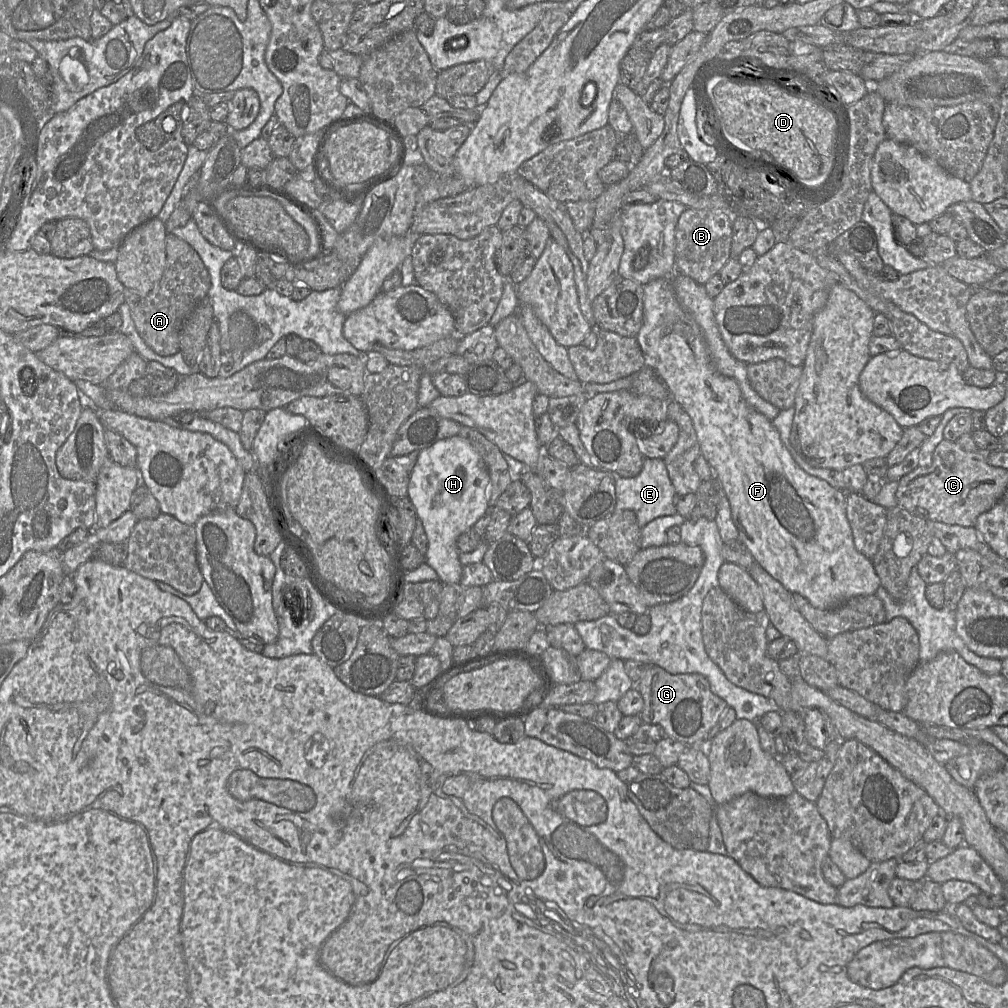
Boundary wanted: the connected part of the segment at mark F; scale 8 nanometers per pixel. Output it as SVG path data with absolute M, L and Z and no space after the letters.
M657 278L643 285L644 291L644 319L636 340L644 355L646 365L652 368L668 388L671 399L678 402L687 412L700 445L700 452L713 469L715 477L721 482L730 503L732 519L738 530L738 540L746 545L754 560L774 579L779 581L789 592L802 595L809 603L820 610L832 610L854 596L867 596L876 594L880 586L880 579L876 574L872 560L866 558L855 548L852 530L846 515L846 492L834 488L825 480L812 476L801 469L792 458L790 452L780 439L779 432L766 416L747 404L742 396L737 382L720 374L711 361L702 330L692 316L684 310L677 299L672 286L672 279Z

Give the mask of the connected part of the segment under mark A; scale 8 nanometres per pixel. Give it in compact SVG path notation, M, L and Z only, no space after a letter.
M168 233L165 238L166 266L162 277L146 295L124 289L125 303L140 337L156 354L171 356L180 349L180 332L186 318L207 297L211 280L197 252L184 240Z

